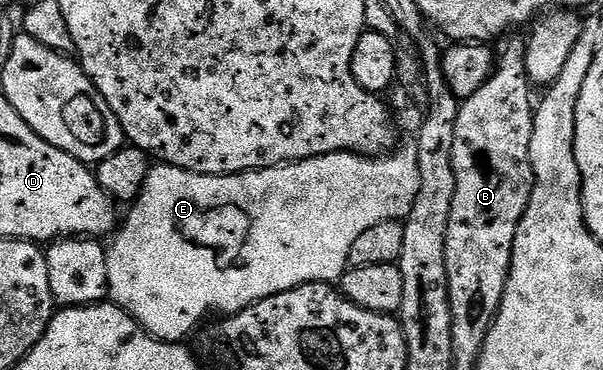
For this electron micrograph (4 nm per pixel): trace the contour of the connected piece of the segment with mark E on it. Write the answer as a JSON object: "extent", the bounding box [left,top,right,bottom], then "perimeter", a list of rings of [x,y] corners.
{"extent":[107,145,421,343],"perimeter":[[[407,145],[399,152],[384,153],[378,157],[368,157],[366,155],[356,155],[350,151],[338,151],[337,153],[329,153],[328,155],[318,155],[312,159],[303,159],[300,163],[284,163],[281,167],[263,167],[260,171],[243,171],[240,175],[198,175],[192,171],[182,171],[180,167],[169,167],[166,165],[155,165],[148,170],[143,188],[139,190],[139,195],[130,204],[131,212],[127,215],[127,220],[122,220],[121,226],[114,232],[113,238],[109,243],[107,252],[107,294],[110,302],[119,307],[125,313],[133,316],[137,322],[153,336],[154,339],[162,339],[164,343],[177,343],[186,340],[186,335],[198,325],[199,319],[206,317],[210,311],[220,311],[220,316],[230,317],[236,315],[239,311],[243,311],[246,307],[252,307],[257,301],[261,301],[265,297],[273,297],[277,293],[285,293],[294,287],[300,287],[306,283],[330,283],[342,280],[344,271],[348,270],[349,249],[353,249],[353,244],[357,242],[357,237],[361,237],[361,233],[365,233],[368,229],[373,229],[373,225],[381,225],[381,221],[400,221],[406,220],[407,215],[413,209],[413,201],[417,201],[417,189],[421,189],[421,173],[417,165],[417,149],[414,145]]]}

